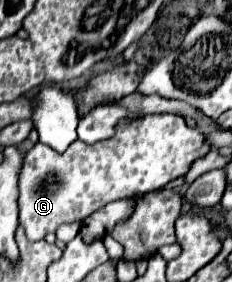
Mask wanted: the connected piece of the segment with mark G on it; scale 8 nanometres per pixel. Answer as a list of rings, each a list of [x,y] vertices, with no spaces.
[[[147,114],[139,120],[121,122],[113,138],[97,144],[85,144],[77,140],[65,150],[65,154],[57,154],[43,144],[35,144],[25,154],[25,164],[19,174],[19,224],[25,228],[29,240],[43,240],[47,232],[55,232],[65,222],[85,220],[107,202],[115,202],[137,192],[147,194],[151,190],[167,186],[177,178],[183,178],[183,174],[187,174],[187,170],[191,168],[191,162],[203,158],[203,154],[207,154],[209,150],[211,144],[205,142],[200,129],[190,128],[177,114]]]

